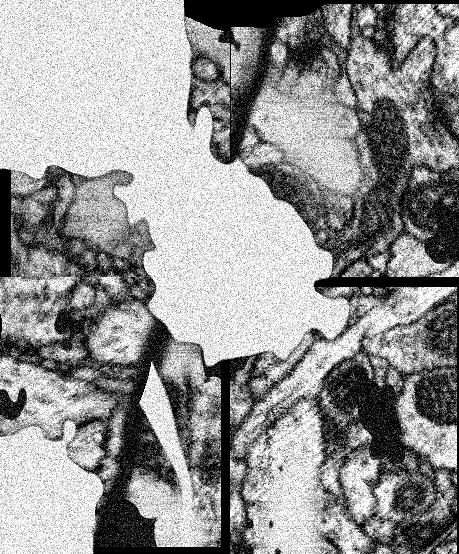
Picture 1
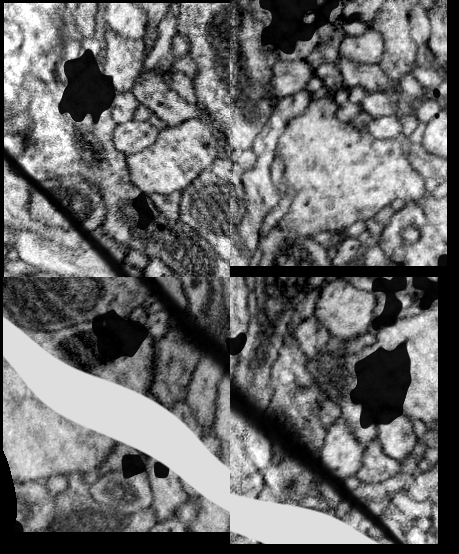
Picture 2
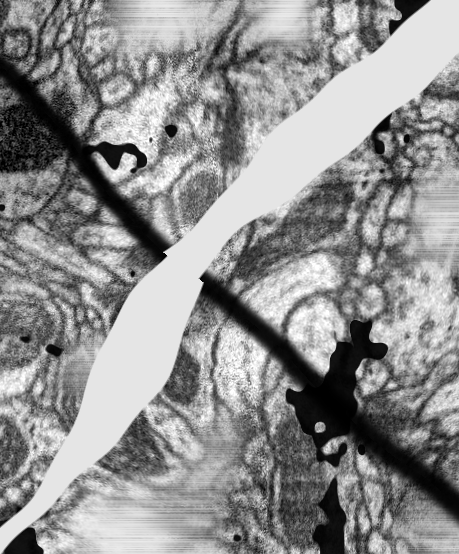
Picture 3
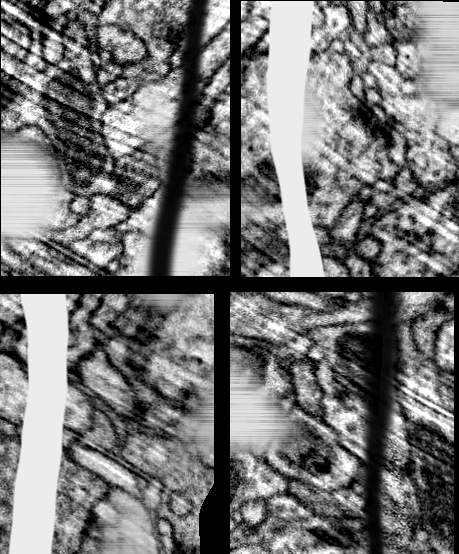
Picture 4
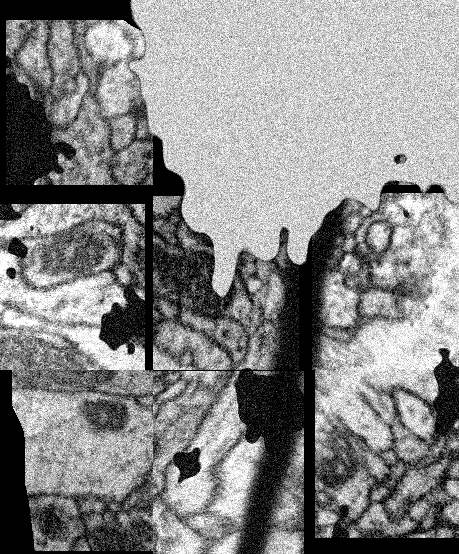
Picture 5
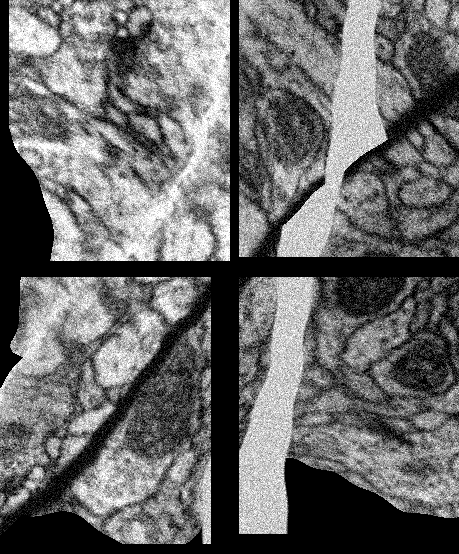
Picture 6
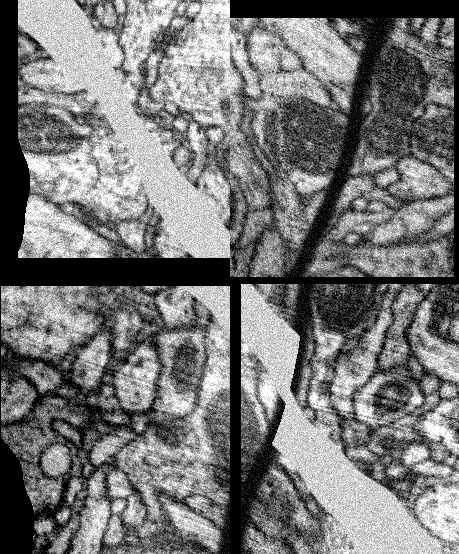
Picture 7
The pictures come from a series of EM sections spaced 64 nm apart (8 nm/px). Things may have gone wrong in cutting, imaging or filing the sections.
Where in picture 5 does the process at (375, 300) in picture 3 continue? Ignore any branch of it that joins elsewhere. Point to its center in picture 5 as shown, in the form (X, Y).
(350, 264)

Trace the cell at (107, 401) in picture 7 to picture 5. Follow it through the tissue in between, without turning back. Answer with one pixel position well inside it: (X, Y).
(412, 447)

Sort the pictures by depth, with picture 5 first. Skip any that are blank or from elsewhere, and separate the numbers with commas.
5, 2, 1, 7, 4, 6, 3

